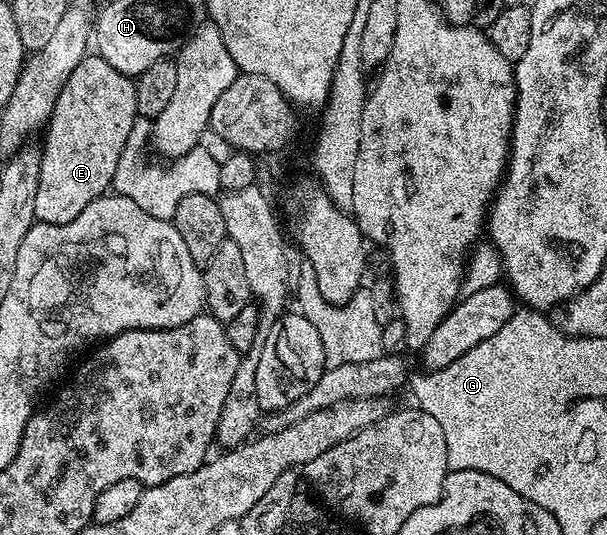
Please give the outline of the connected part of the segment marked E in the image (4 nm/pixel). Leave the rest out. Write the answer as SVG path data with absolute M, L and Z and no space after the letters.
M88 55L73 67L73 75L65 79L65 87L61 87L61 95L57 95L57 103L53 107L53 115L47 120L45 134L47 138L41 144L41 179L37 183L37 199L35 200L36 222L44 221L54 225L64 225L93 199L104 196L112 188L117 161L121 157L121 149L125 145L133 121L139 115L137 111L137 95L135 83L121 71L116 71L110 63L105 63L98 55Z

